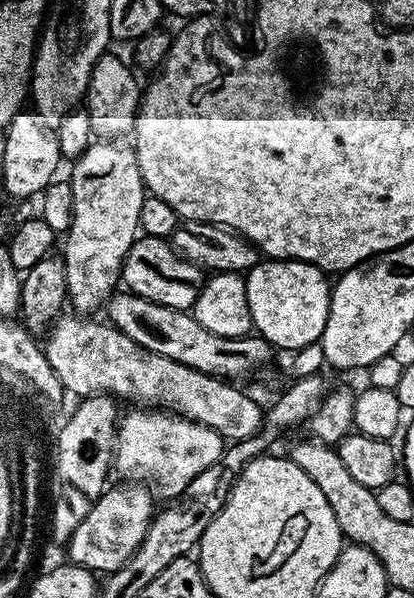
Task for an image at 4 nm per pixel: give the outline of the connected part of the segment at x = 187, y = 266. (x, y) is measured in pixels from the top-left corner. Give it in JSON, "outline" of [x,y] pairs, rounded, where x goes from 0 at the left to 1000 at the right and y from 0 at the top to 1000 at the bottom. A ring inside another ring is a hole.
{"outline":[[[345,393],[319,406],[302,426],[292,470],[333,497],[389,507],[399,513],[459,518],[490,483],[495,457],[488,448],[425,421],[411,401]]]}

